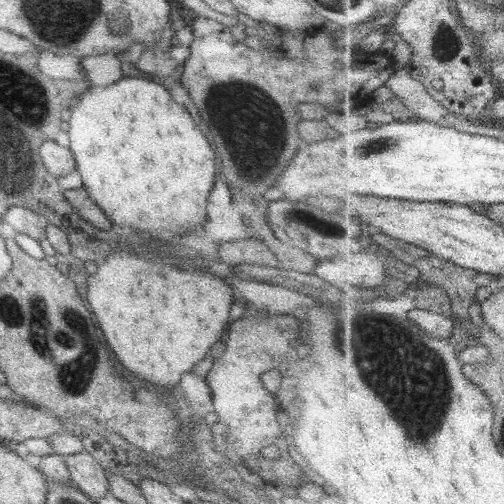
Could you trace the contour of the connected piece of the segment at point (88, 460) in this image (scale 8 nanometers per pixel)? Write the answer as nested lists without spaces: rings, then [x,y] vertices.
[[[83,450],[80,453],[63,455],[63,458],[70,474],[69,482],[73,486],[94,501],[107,496],[110,492],[107,474],[89,453]]]

